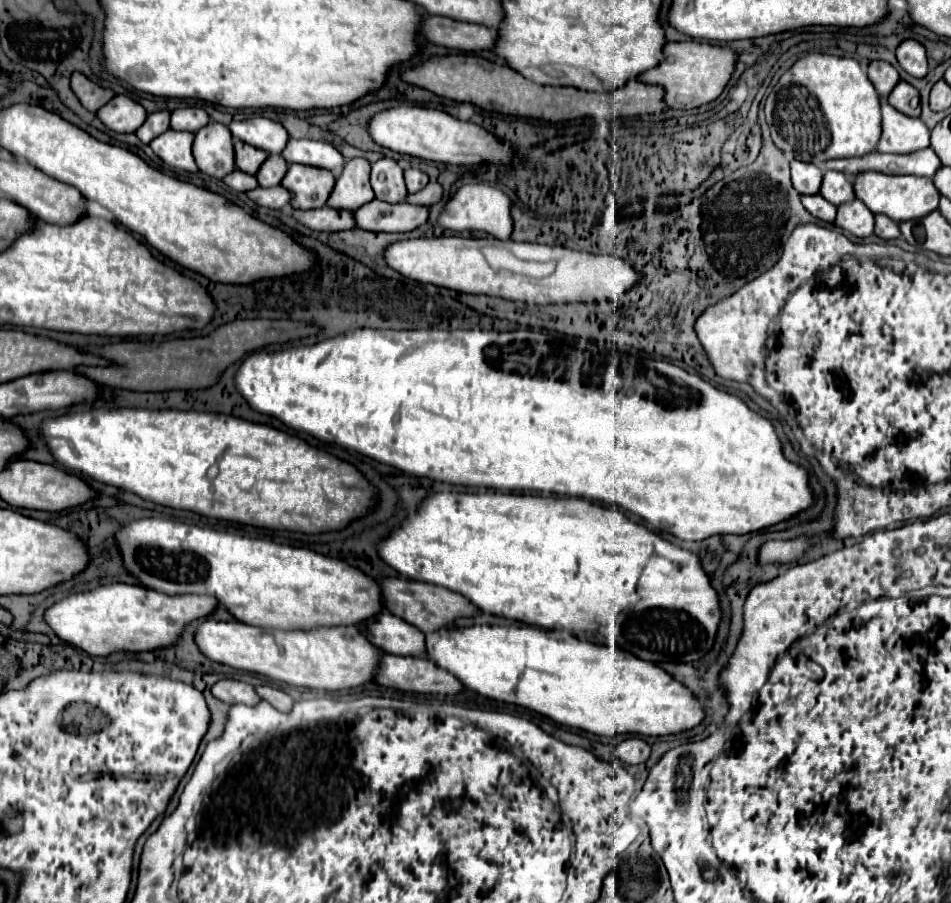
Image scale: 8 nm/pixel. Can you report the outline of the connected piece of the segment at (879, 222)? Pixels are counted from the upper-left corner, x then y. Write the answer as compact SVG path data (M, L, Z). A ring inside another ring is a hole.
M876 215L876 227L874 227L874 233L882 239L896 239L900 237L900 229L898 229L898 223L888 219L886 215Z

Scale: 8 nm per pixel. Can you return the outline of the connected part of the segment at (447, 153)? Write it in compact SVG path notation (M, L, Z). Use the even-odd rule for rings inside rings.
M400 105L378 111L368 123L368 133L372 141L380 147L438 163L452 163L452 165L476 165L482 161L508 163L512 157L510 149L482 127L470 121L460 121L438 109Z

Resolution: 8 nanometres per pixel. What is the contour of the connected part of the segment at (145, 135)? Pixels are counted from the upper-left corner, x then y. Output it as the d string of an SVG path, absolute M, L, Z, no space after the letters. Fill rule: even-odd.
M156 111L156 113L150 113L146 117L146 121L142 123L142 127L136 129L136 137L142 143L150 143L156 135L168 131L168 127L170 127L170 113L168 111Z

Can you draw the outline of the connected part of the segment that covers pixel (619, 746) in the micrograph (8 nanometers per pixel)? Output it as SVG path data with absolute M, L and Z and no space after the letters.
M628 737L624 741L618 741L614 746L614 754L622 763L642 763L650 755L650 745L640 737Z

